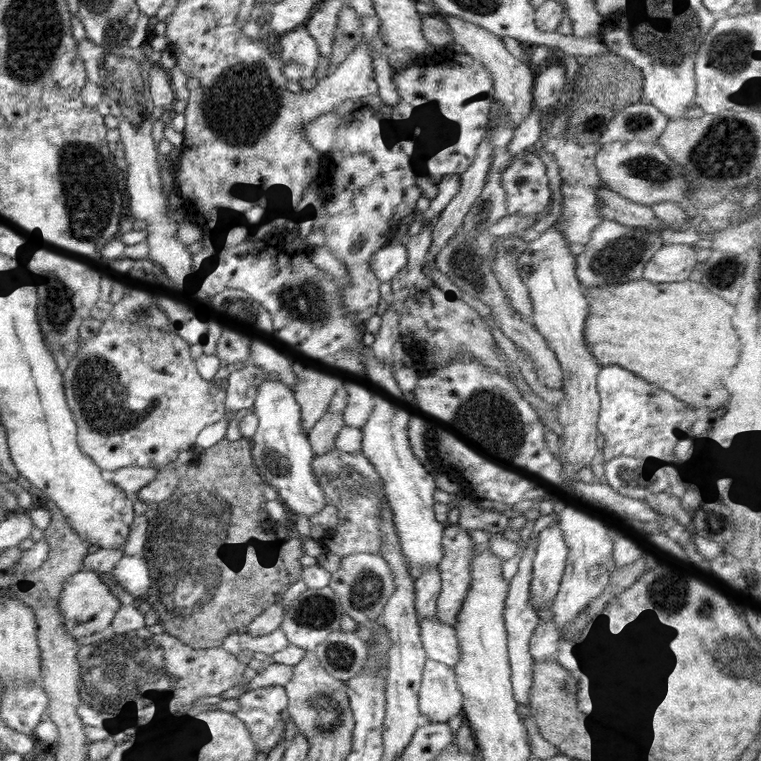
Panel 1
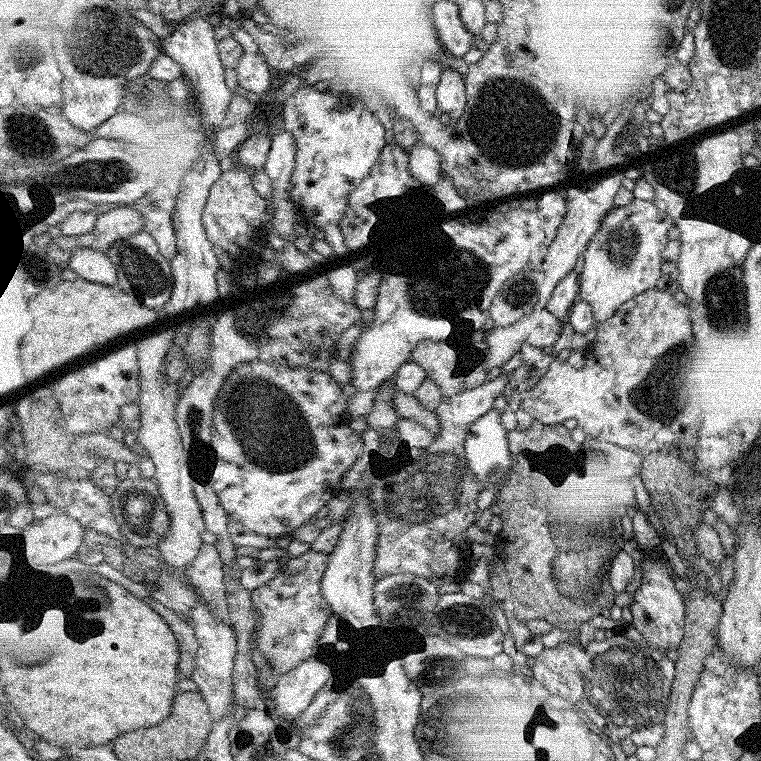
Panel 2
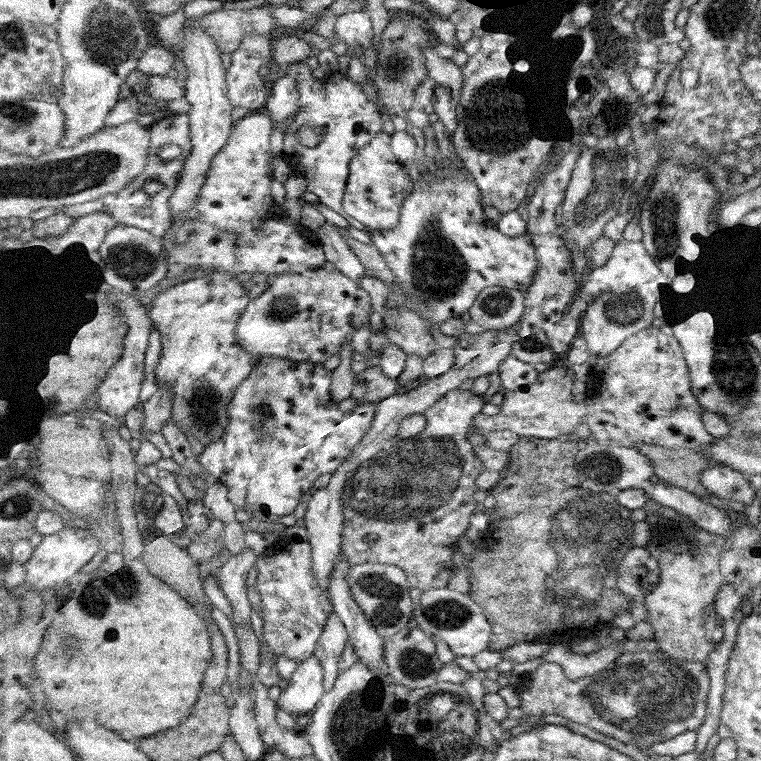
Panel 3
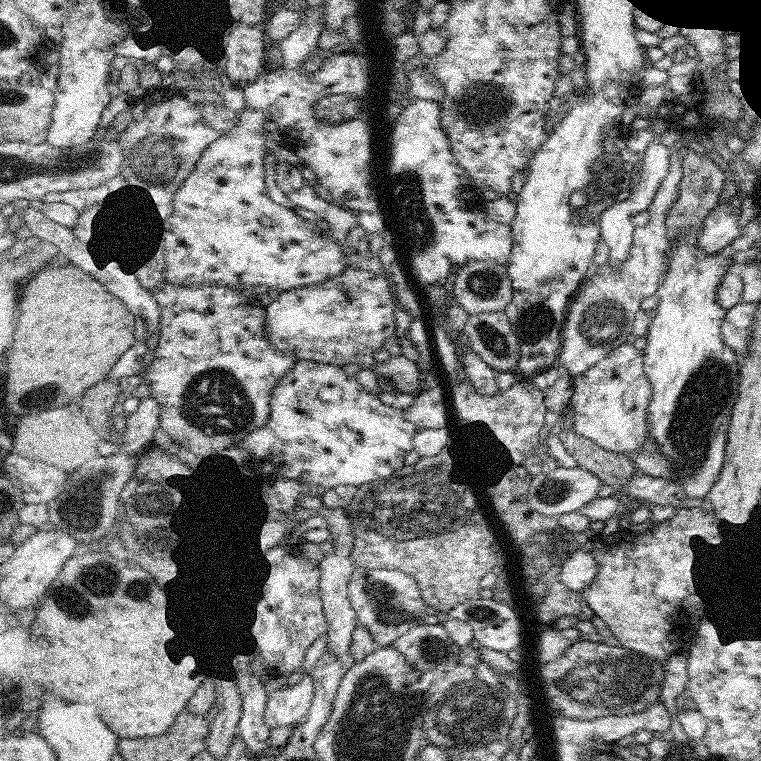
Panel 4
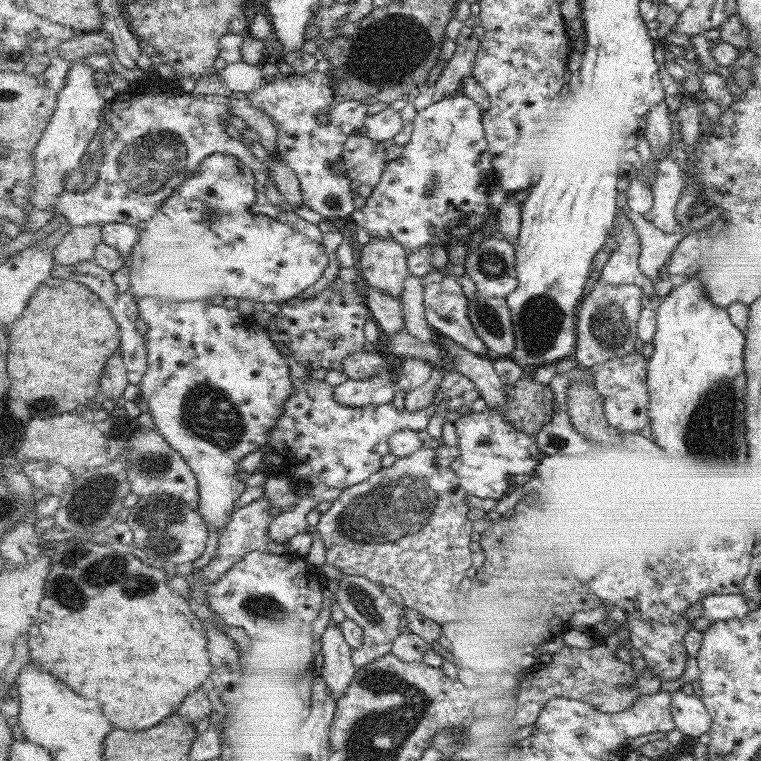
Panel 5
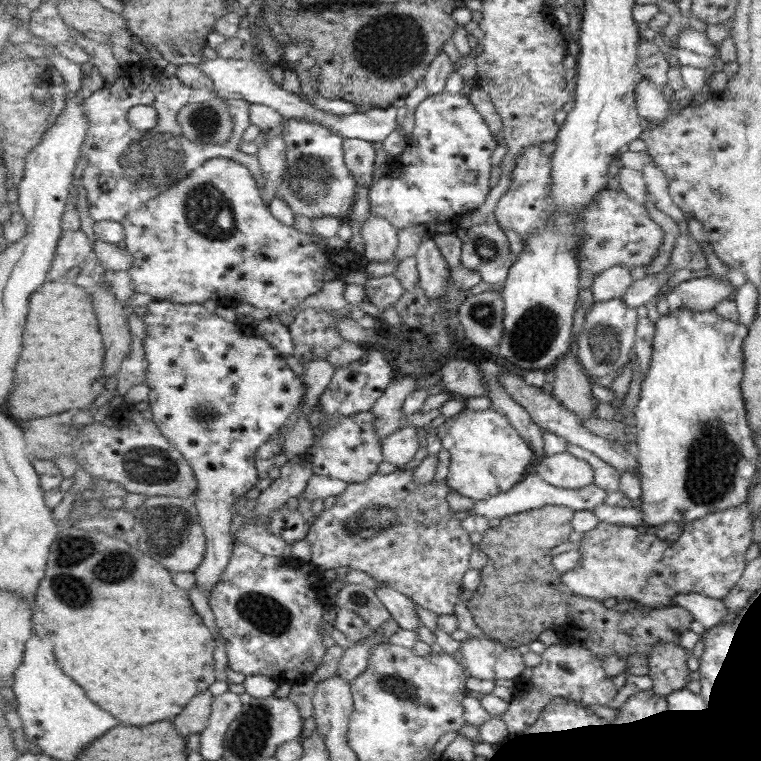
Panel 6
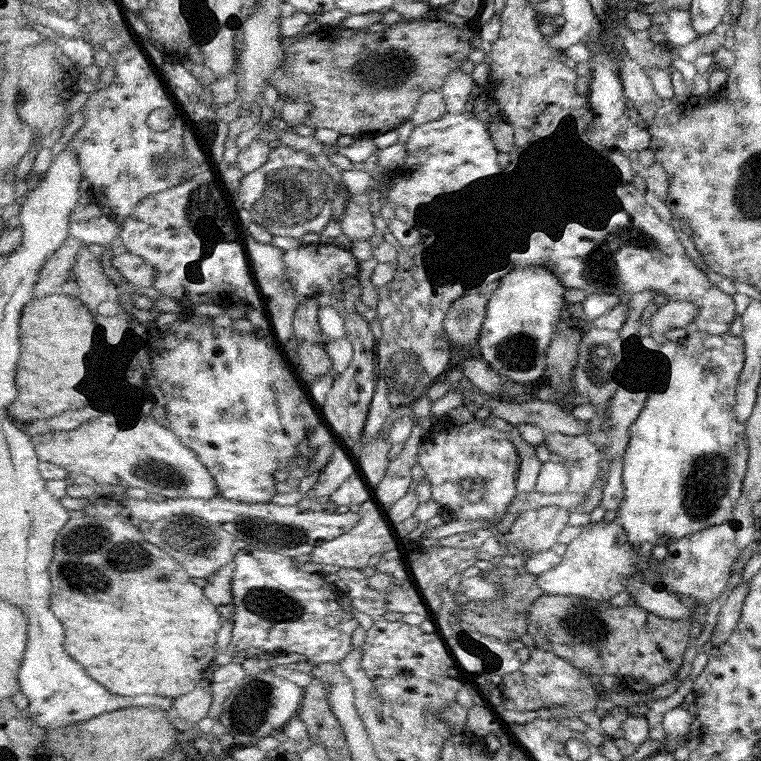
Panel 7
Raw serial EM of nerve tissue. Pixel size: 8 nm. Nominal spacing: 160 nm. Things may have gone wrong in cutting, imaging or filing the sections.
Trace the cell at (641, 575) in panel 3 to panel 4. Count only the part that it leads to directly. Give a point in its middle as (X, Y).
(581, 570)

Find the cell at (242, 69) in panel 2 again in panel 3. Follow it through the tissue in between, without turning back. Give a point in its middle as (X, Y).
(247, 91)

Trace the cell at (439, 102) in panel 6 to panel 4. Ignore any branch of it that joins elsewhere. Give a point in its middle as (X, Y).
(420, 217)

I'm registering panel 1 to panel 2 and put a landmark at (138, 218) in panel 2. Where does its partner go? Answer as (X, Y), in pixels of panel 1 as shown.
(622, 215)

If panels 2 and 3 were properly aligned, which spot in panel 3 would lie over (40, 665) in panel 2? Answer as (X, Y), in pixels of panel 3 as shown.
(73, 668)

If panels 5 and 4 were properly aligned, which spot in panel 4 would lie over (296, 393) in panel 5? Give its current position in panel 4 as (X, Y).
(308, 385)

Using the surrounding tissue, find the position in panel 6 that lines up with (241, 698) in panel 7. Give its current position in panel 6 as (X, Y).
(241, 728)

